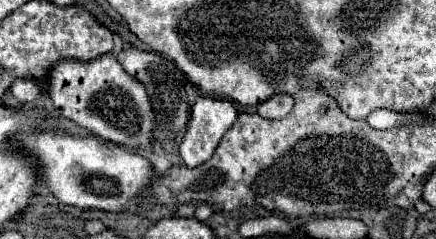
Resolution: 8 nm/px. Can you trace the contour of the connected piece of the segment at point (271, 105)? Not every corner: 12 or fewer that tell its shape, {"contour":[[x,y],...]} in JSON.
{"contour":[[276,93],[258,105],[268,119],[284,117],[292,109],[290,95]]}

